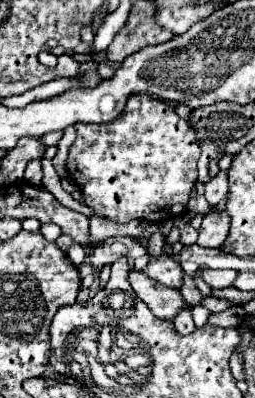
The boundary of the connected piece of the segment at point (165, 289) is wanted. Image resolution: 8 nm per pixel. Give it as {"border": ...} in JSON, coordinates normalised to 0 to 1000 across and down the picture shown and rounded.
{"border":[[[514,678],[506,683],[506,709],[529,729],[529,739],[584,769],[584,779],[631,799],[631,804],[663,804],[678,809],[686,794],[710,779],[749,779],[749,769],[725,759],[725,749],[710,744],[710,734],[694,724],[663,724],[663,719],[631,719],[624,709],[600,709],[592,698],[569,698],[569,688]]]}

